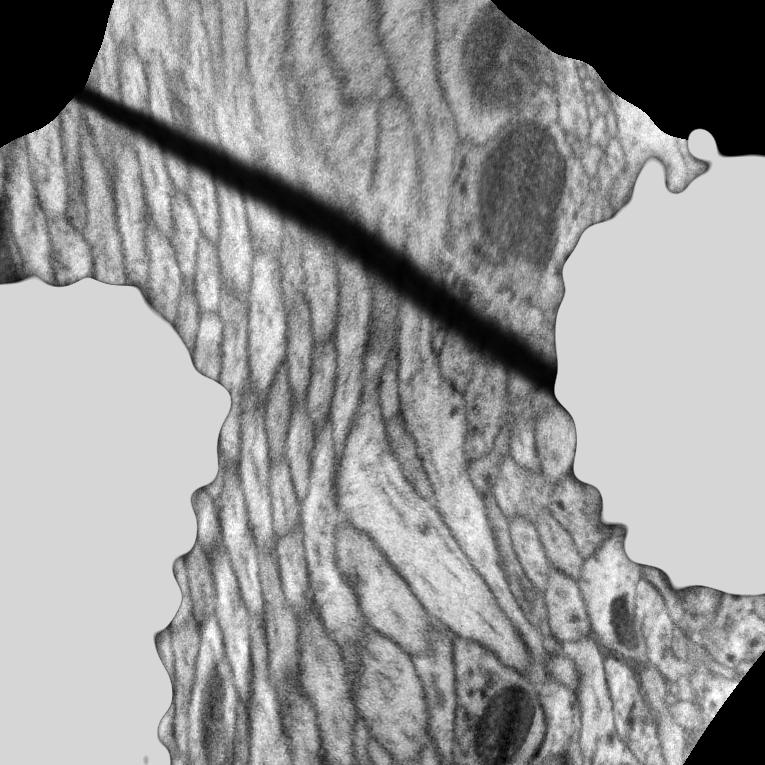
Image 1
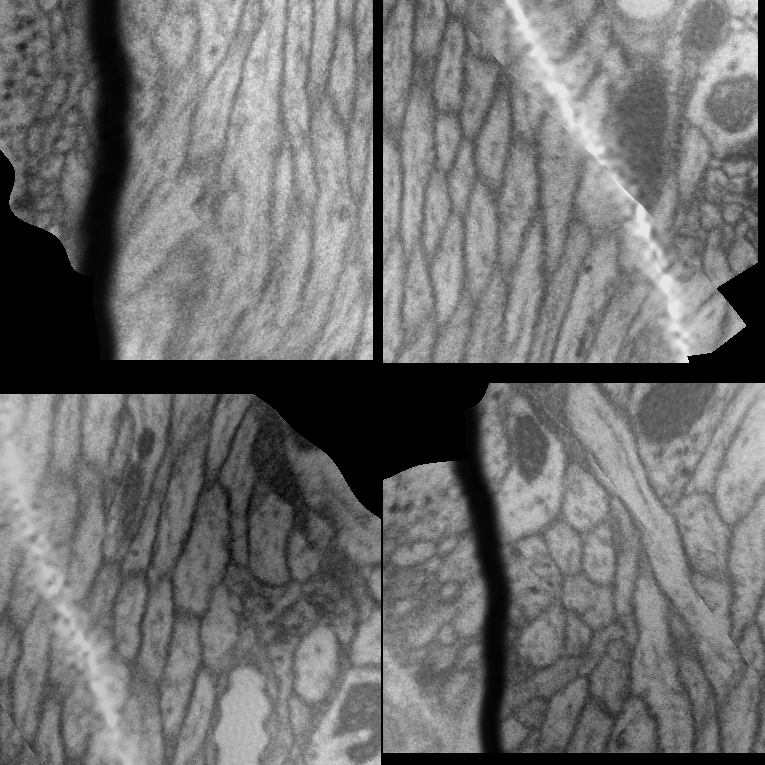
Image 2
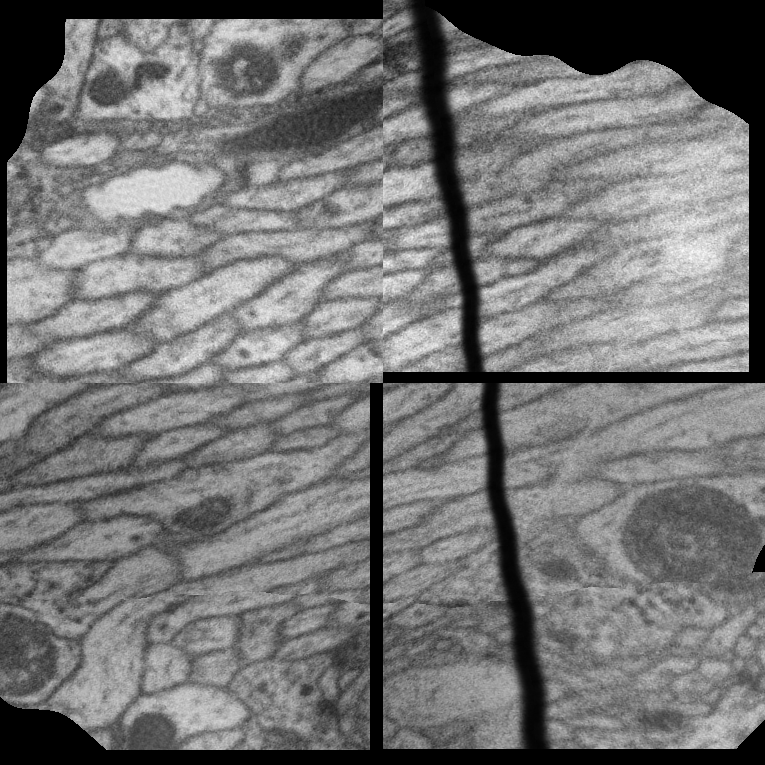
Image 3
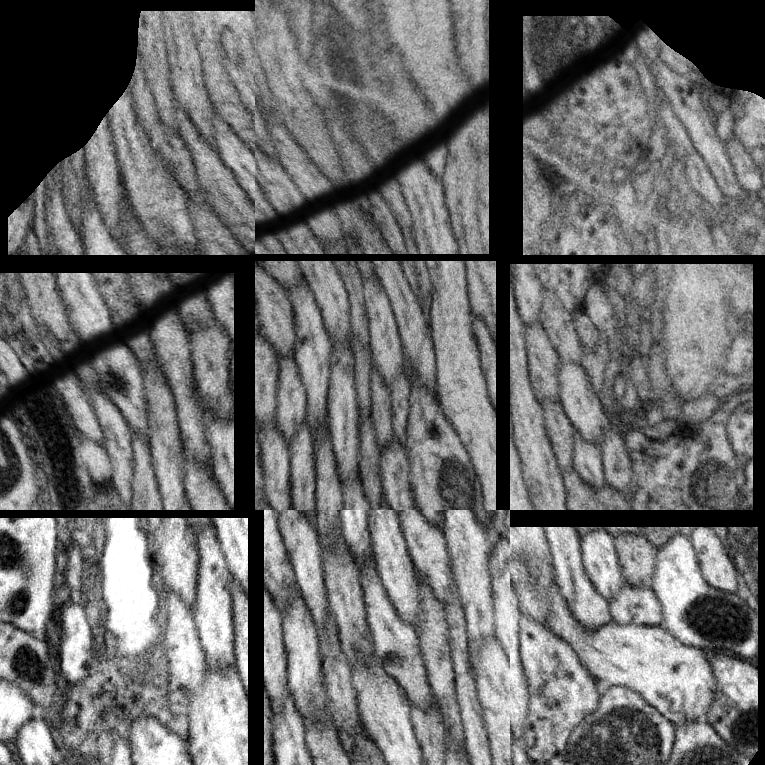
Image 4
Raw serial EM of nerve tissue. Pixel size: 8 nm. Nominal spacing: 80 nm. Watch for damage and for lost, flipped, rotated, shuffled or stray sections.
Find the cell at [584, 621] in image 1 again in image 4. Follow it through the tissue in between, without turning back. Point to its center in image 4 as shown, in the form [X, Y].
[643, 606]

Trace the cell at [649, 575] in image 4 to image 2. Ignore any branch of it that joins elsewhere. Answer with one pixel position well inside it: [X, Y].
[563, 541]

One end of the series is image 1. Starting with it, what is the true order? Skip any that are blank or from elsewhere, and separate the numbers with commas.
1, 2, 3, 4

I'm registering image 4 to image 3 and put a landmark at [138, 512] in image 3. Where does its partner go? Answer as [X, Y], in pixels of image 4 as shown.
[478, 557]

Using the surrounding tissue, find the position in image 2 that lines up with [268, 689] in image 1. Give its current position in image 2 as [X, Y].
[75, 518]

